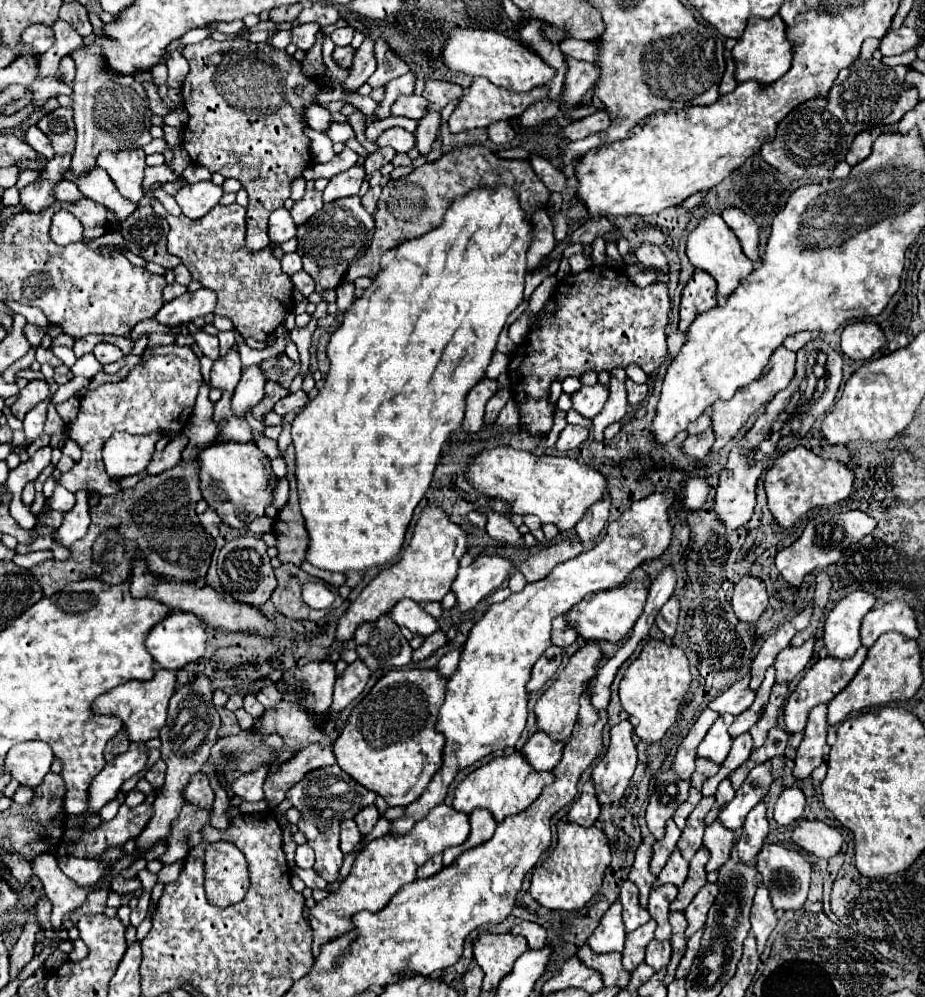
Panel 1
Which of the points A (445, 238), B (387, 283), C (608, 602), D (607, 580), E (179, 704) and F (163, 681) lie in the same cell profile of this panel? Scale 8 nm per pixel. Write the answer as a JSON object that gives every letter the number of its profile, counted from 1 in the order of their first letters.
{"A":1,"B":1,"C":2,"D":3,"E":4,"F":5}

